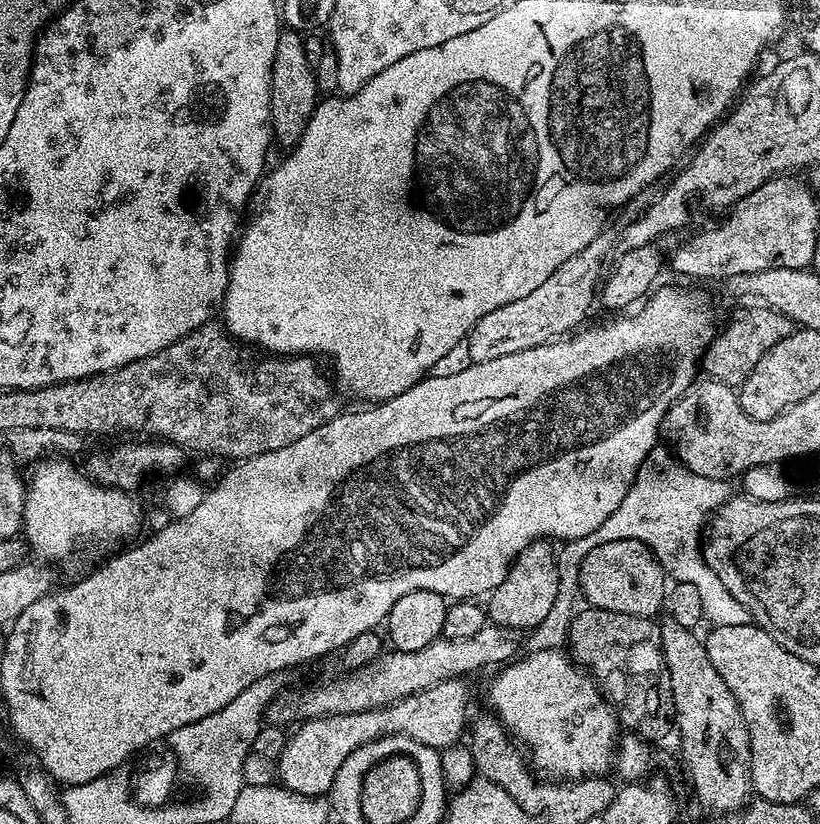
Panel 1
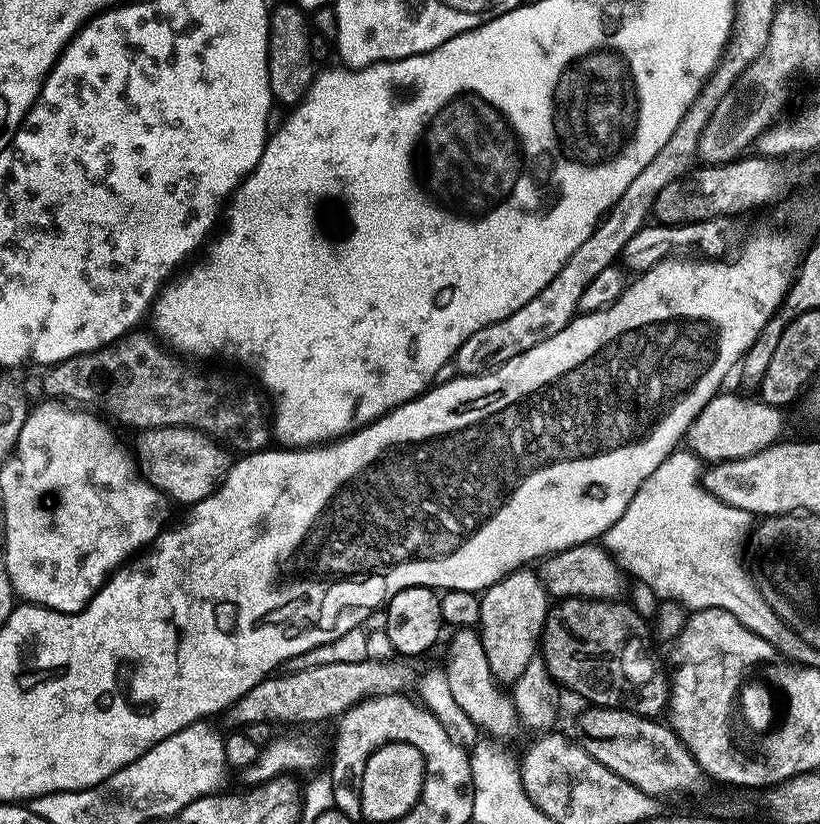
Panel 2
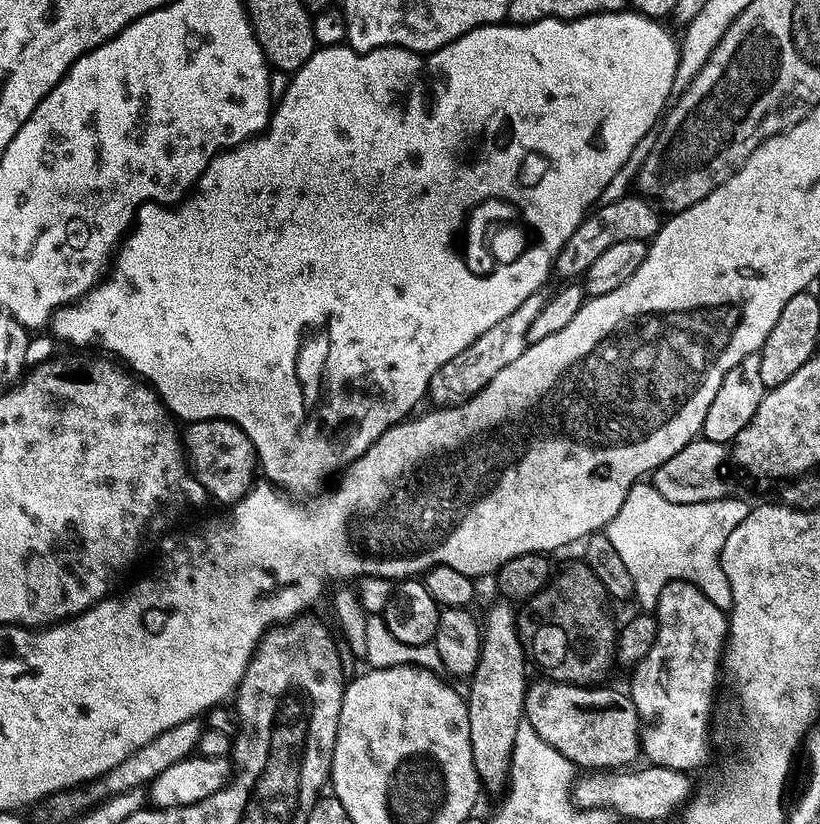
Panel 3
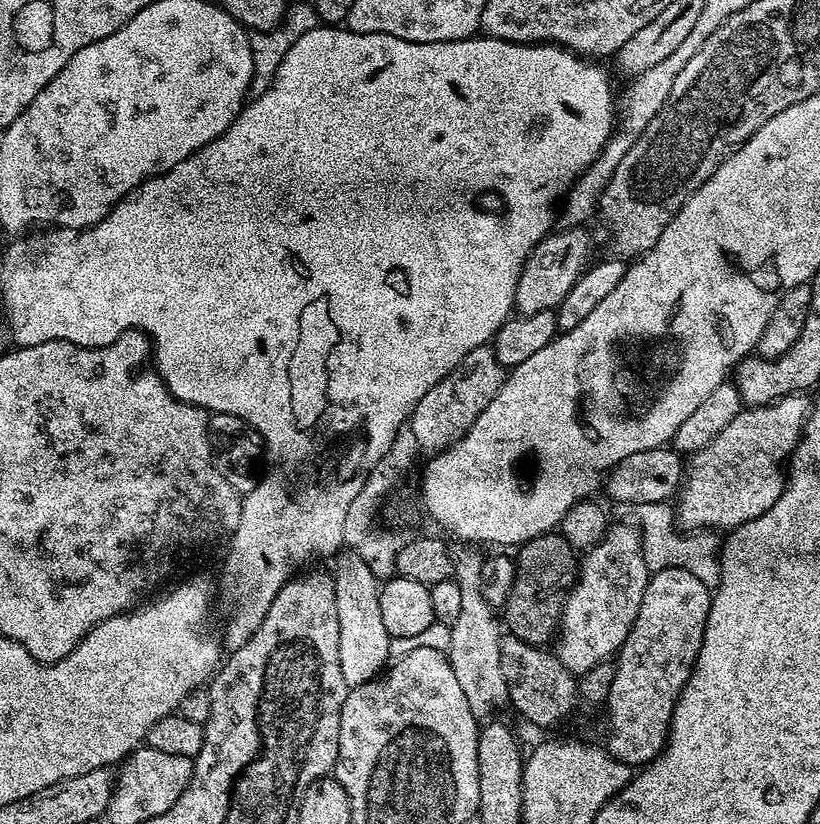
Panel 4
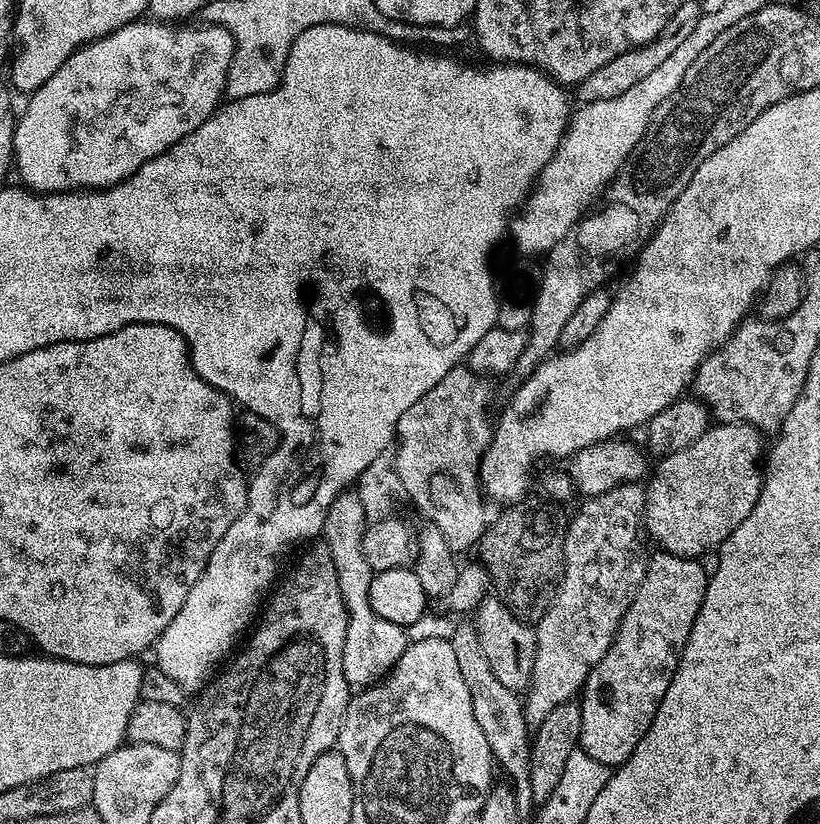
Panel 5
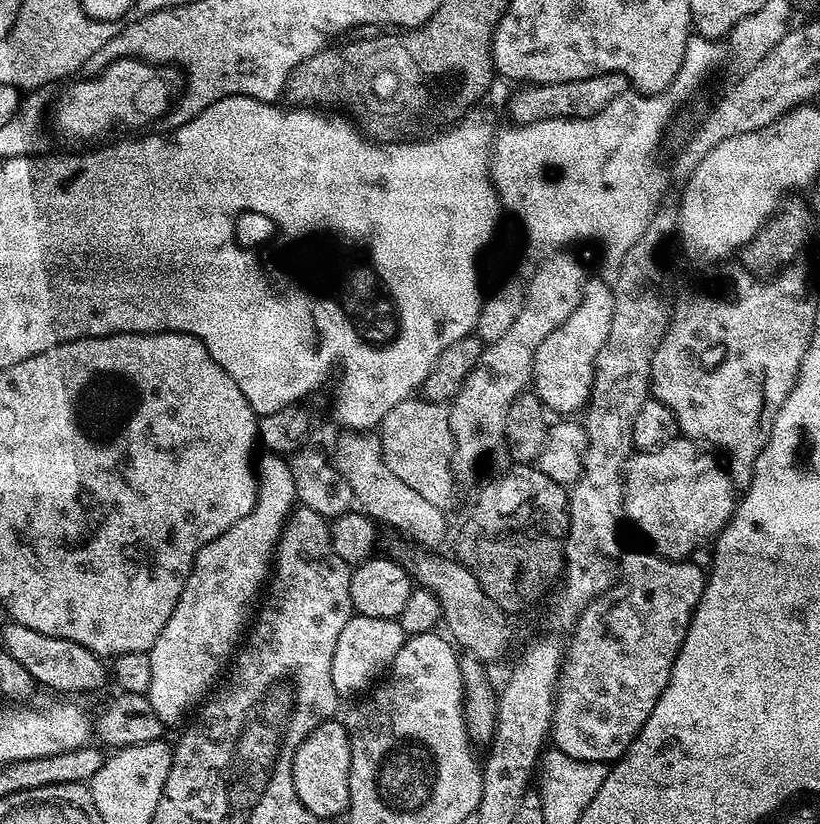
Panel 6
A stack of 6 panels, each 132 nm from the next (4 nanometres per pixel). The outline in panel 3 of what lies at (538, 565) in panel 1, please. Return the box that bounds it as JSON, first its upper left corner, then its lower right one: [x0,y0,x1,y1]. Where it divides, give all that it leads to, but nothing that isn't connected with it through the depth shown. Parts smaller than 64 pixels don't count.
[466,602,530,794]

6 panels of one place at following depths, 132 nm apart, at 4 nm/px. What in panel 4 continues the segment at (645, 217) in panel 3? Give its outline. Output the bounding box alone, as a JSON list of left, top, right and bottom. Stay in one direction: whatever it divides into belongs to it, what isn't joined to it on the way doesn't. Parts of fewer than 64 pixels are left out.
[512,226,592,317]

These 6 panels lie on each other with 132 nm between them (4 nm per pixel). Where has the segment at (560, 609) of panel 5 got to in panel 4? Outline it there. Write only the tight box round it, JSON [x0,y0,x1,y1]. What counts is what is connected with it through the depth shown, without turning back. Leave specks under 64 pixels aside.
[554,524,650,678]

